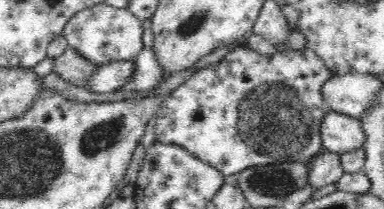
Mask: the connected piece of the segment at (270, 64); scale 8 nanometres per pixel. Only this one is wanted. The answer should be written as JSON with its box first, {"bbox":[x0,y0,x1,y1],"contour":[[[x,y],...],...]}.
{"bbox":[155,44,332,179],"contour":[[[247,44],[238,45],[224,55],[224,59],[198,70],[166,96],[158,109],[155,141],[186,149],[200,161],[221,171],[226,179],[257,165],[290,161],[310,164],[322,152],[320,127],[326,113],[332,110],[322,96],[322,85],[330,77],[332,73],[324,61],[308,47],[268,56],[250,49]]]}

